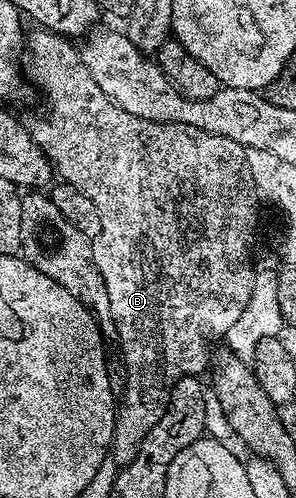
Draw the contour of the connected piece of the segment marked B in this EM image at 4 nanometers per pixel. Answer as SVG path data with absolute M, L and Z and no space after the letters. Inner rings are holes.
M35 27L26 34L25 37L25 53L31 57L31 69L29 65L29 77L35 80L37 88L43 92L43 97L47 100L47 114L39 117L35 122L30 122L29 132L32 139L37 143L37 147L41 147L41 151L46 153L47 158L51 160L54 172L59 173L66 184L74 187L86 200L93 203L93 207L97 207L97 215L101 219L101 231L97 231L97 235L91 242L91 250L93 251L93 263L97 263L97 271L101 271L101 279L105 279L105 291L109 291L109 311L113 311L113 323L117 327L117 346L118 352L123 358L123 370L125 371L125 387L121 394L121 400L117 405L115 415L115 430L113 431L113 439L111 440L111 448L109 455L114 459L119 467L126 467L137 455L137 451L141 447L141 443L145 443L145 435L149 435L149 431L153 431L153 427L157 427L157 423L161 419L161 415L165 415L165 411L169 407L169 395L171 388L177 383L177 379L182 377L199 377L207 369L207 332L210 329L216 329L219 335L226 335L229 327L233 327L233 323L237 323L237 319L241 319L241 311L245 311L245 303L249 303L249 295L253 295L253 283L255 282L255 274L257 265L251 262L251 252L255 249L255 232L259 229L259 201L261 202L261 194L256 189L253 181L252 172L249 171L249 162L246 158L248 150L243 148L241 143L233 143L233 139L225 139L225 135L213 135L209 131L201 131L197 127L189 127L185 123L153 123L149 119L137 119L137 115L129 115L129 111L121 111L121 107L117 107L117 103L113 103L109 99L109 95L105 95L105 91L101 91L101 87L97 87L97 83L93 79L93 75L89 75L89 67L85 67L82 52L78 48L75 49L70 40L61 36L60 33L52 33L51 30L42 27Z

